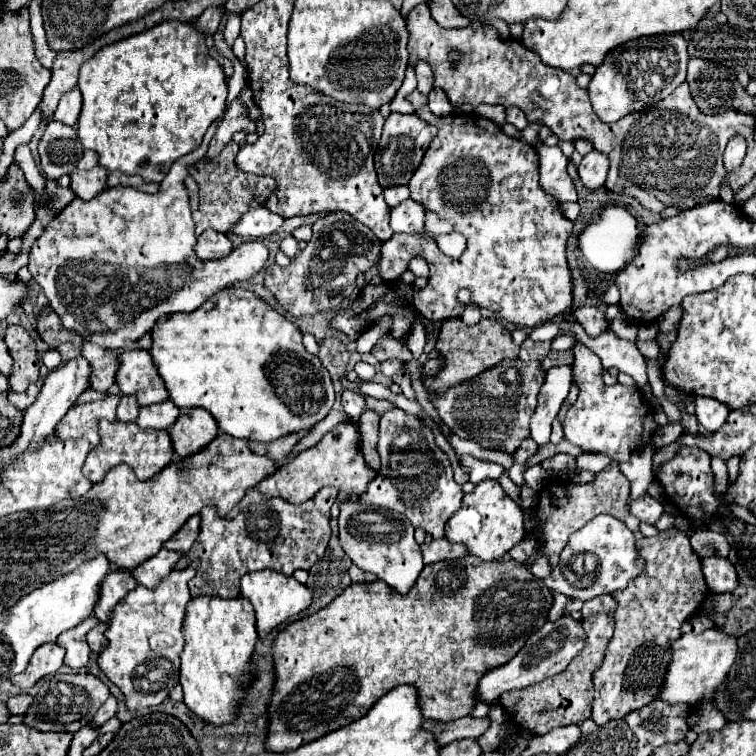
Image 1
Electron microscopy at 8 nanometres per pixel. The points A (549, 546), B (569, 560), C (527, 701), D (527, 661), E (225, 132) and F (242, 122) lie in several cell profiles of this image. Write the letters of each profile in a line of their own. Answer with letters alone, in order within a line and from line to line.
A
B
C
D
E F

